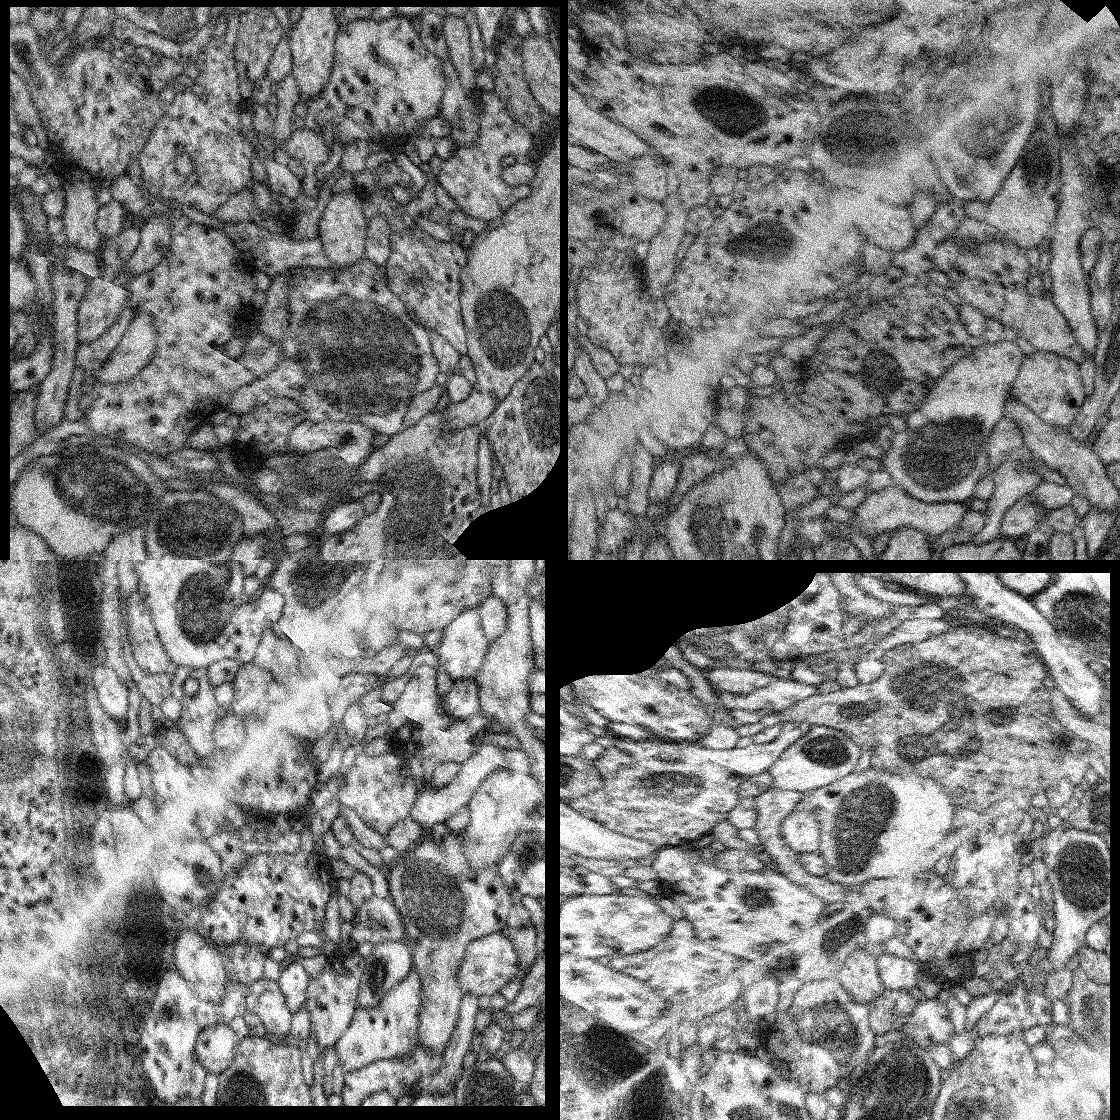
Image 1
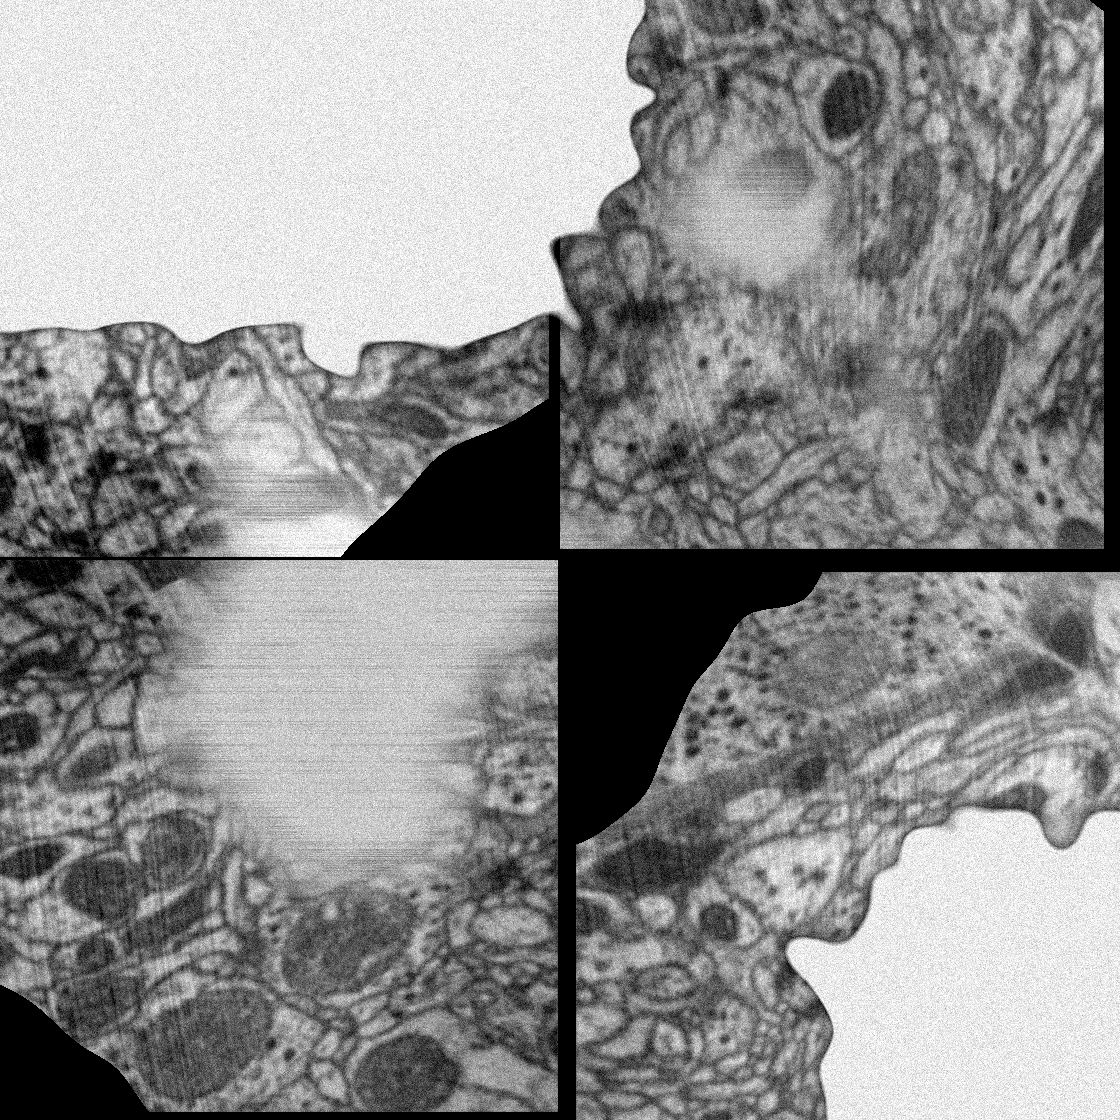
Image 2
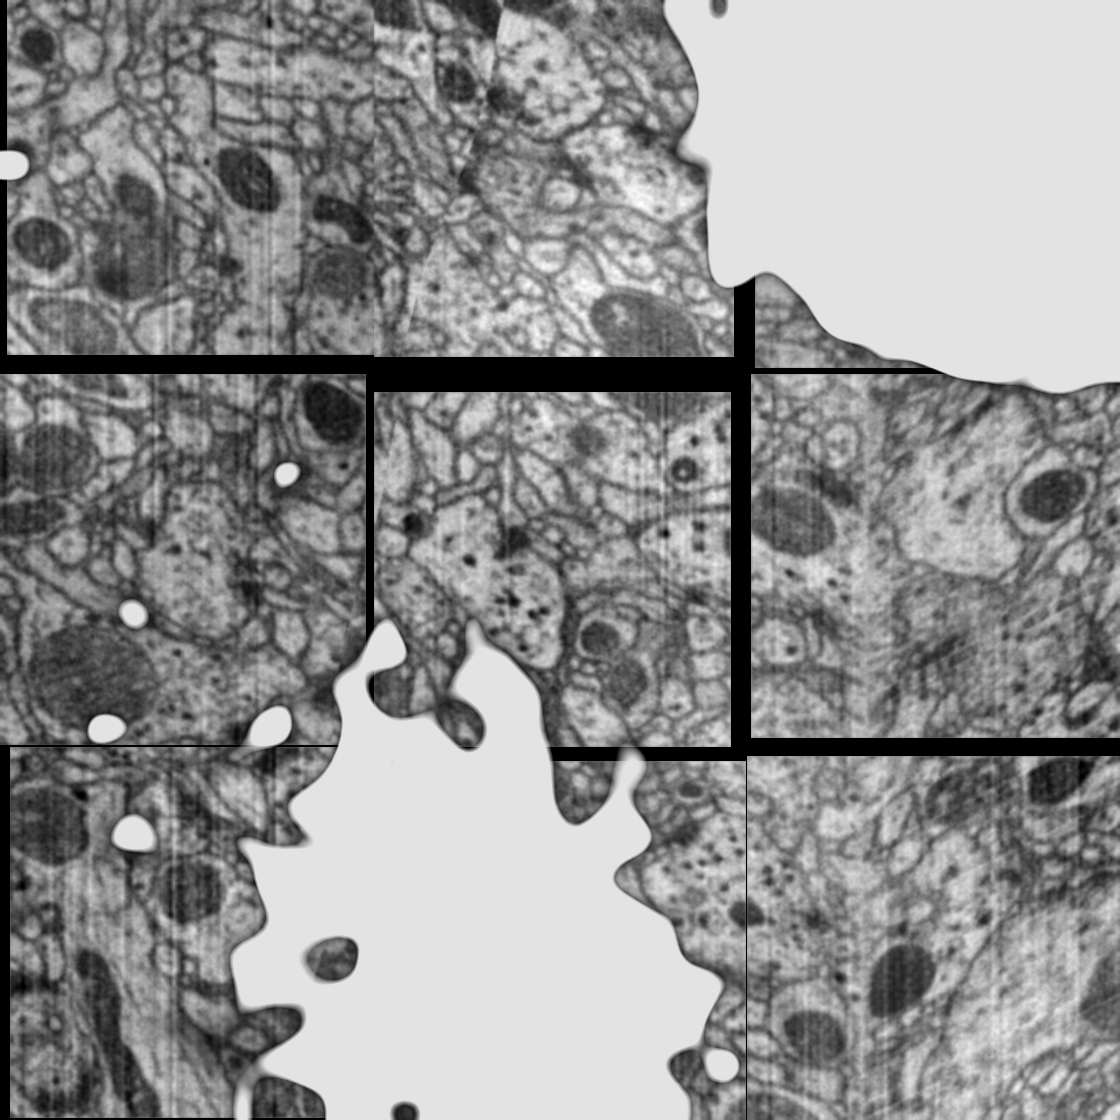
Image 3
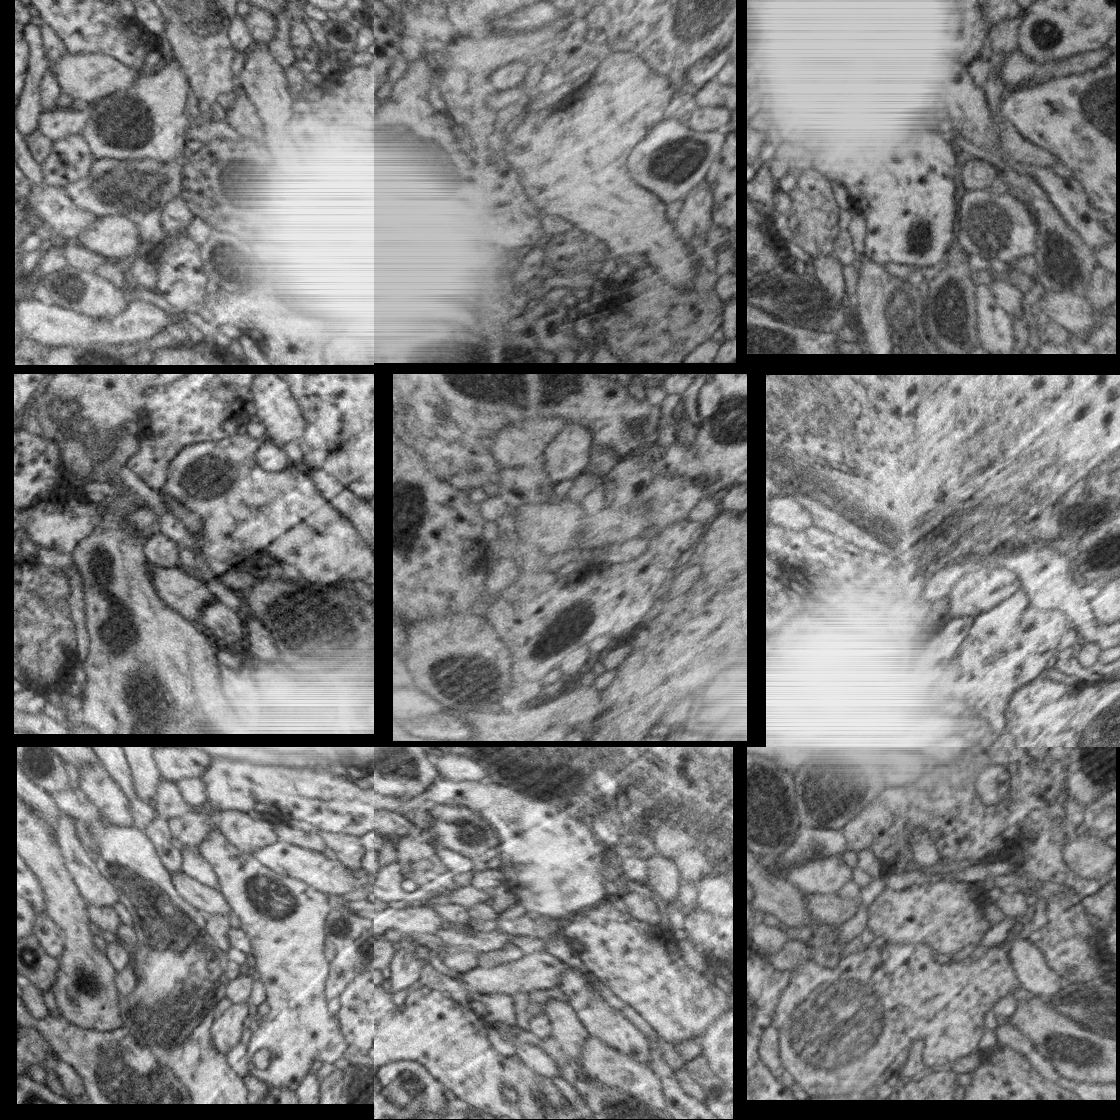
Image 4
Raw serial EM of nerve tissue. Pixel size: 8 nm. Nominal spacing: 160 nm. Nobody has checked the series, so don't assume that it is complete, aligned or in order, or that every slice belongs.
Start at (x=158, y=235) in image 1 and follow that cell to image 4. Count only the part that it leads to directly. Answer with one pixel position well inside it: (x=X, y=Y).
(x=1029, y=961)

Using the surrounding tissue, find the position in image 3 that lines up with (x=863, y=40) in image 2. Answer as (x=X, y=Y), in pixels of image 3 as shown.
(x=1105, y=456)

